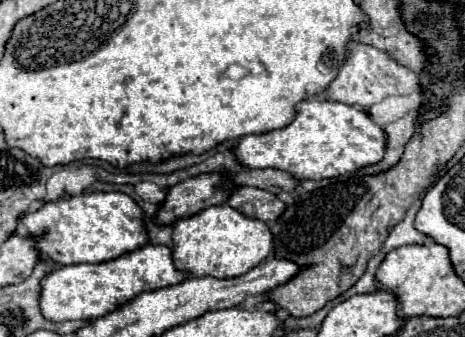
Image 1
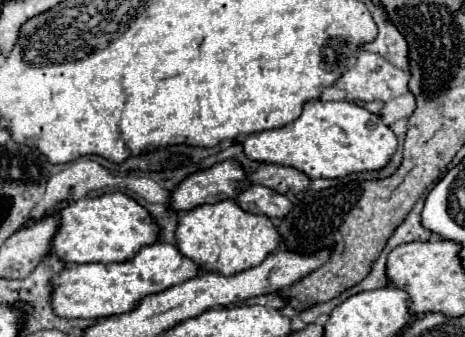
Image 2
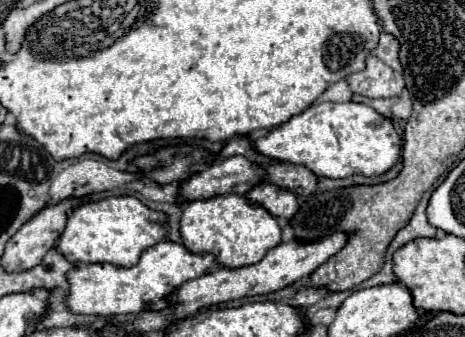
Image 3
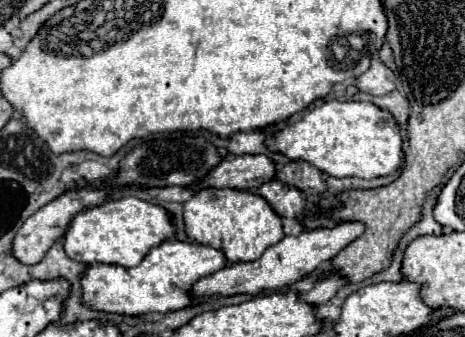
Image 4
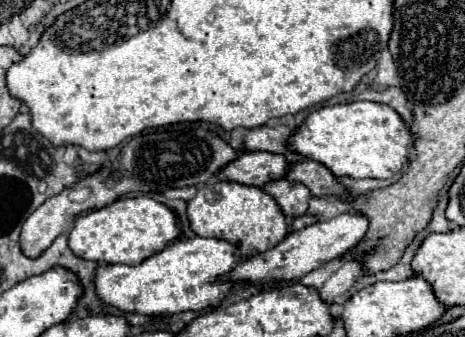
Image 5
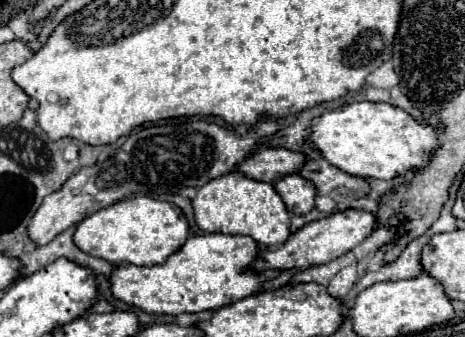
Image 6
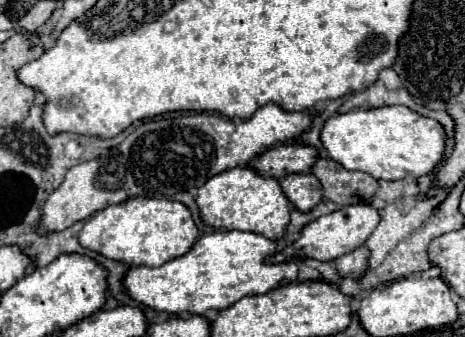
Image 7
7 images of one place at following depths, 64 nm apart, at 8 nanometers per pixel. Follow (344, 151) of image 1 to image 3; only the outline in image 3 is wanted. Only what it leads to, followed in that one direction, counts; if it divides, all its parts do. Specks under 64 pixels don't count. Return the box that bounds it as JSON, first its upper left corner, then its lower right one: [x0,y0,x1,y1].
[254,102,400,178]

